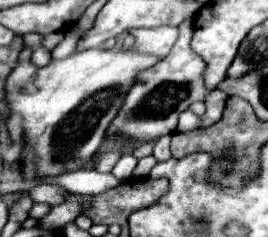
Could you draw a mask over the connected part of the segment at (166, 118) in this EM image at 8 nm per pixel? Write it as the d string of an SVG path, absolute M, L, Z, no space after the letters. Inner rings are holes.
M184 20L180 24L180 38L170 50L170 54L162 62L142 72L142 76L138 76L136 84L130 88L124 100L124 106L110 124L106 142L118 140L120 136L134 136L134 140L150 142L164 134L176 132L180 112L184 112L196 100L200 102L206 100L208 88L204 84L204 60L190 48L192 32L194 32L194 22Z

